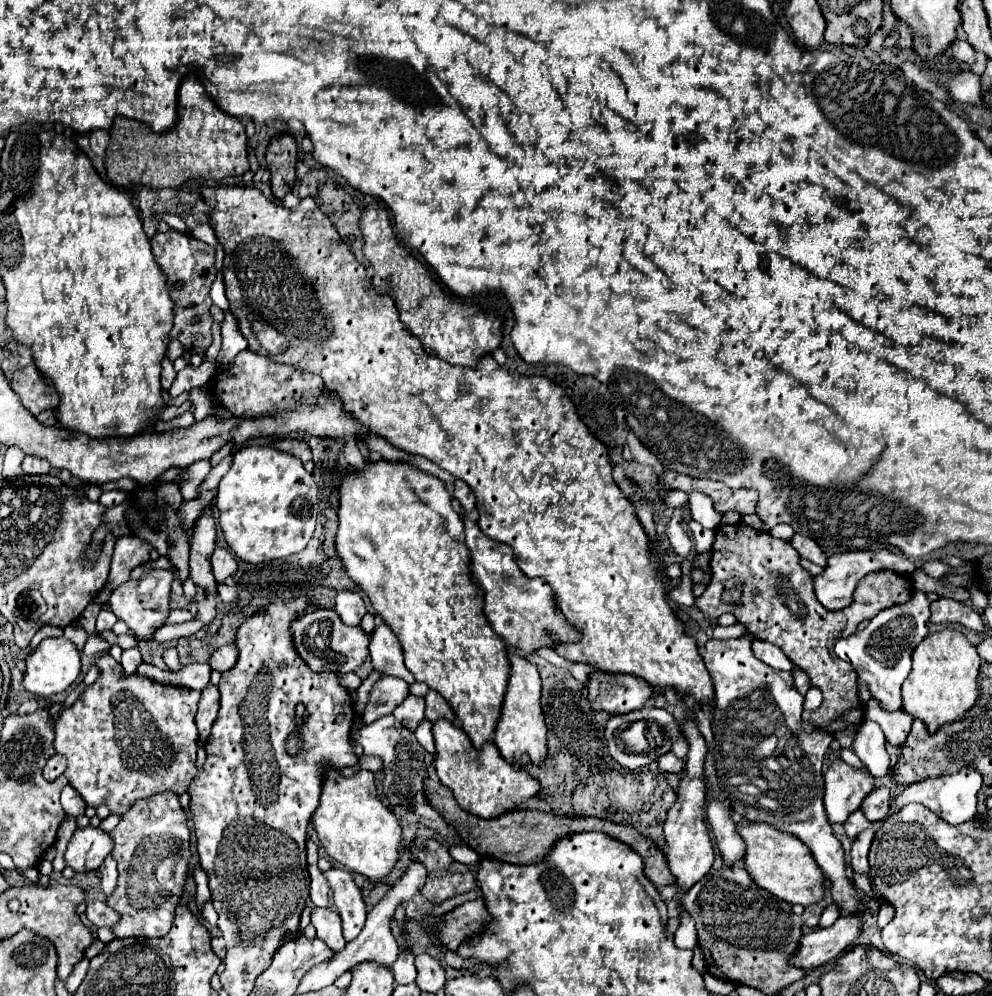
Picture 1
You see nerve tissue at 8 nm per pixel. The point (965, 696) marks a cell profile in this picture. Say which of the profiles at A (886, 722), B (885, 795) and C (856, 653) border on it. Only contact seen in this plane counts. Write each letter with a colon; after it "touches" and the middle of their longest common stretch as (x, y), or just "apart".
A: touches (907, 713)
B: apart
C: touches (910, 669)

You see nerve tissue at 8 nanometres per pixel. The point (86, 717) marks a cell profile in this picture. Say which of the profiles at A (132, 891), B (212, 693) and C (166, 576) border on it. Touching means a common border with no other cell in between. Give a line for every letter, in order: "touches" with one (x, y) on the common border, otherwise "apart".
A: touches (149, 796)
B: touches (195, 716)
C: apart

